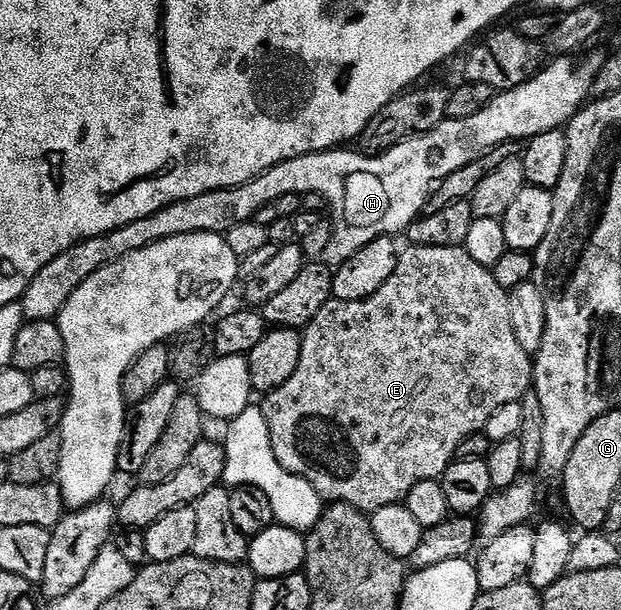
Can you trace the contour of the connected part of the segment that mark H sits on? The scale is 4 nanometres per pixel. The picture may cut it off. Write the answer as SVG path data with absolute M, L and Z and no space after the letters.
M594 53L583 65L574 65L573 56L554 57L551 65L549 62L530 81L499 92L488 107L472 115L472 119L441 121L432 131L401 141L387 153L349 153L349 148L339 147L324 153L300 155L274 165L259 177L248 179L248 183L177 201L152 215L144 215L144 219L136 219L136 223L128 223L116 231L76 243L68 247L68 251L56 255L56 259L52 259L52 263L48 263L48 267L44 267L40 275L28 283L20 302L23 318L26 321L53 321L76 287L80 287L80 283L88 283L88 279L105 265L176 235L224 235L240 223L255 220L260 207L268 207L272 199L280 199L280 195L285 193L319 193L330 204L334 212L334 234L330 249L324 251L321 260L331 267L343 265L356 255L356 251L377 237L398 235L406 230L417 217L422 216L438 182L452 175L452 171L460 171L460 167L472 163L497 145L522 143L544 131L562 129L591 100L594 78L602 70L603 60L603 54Z

